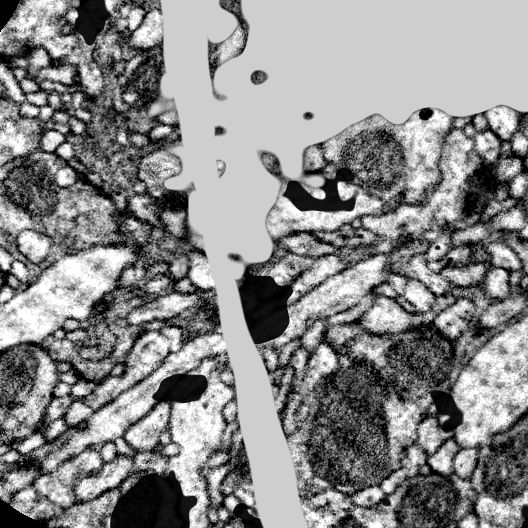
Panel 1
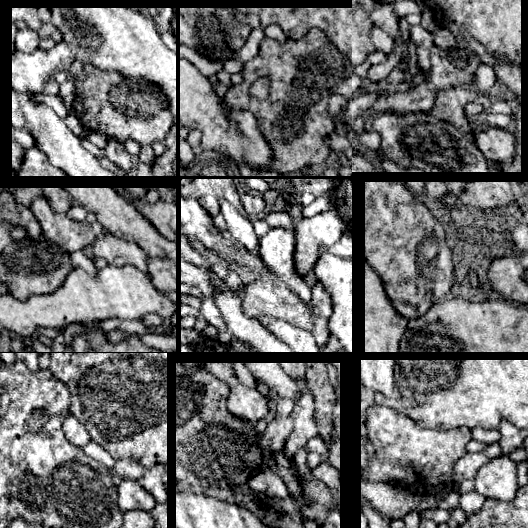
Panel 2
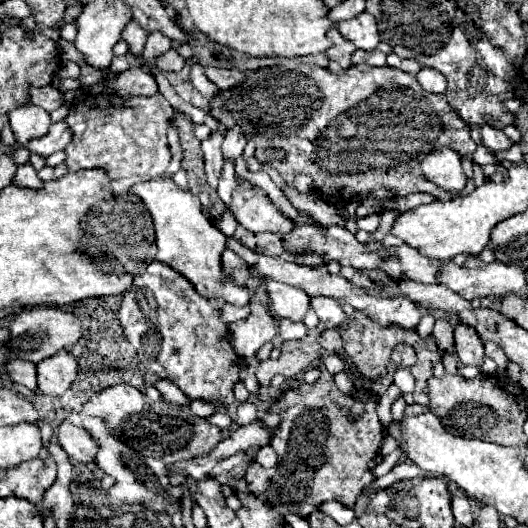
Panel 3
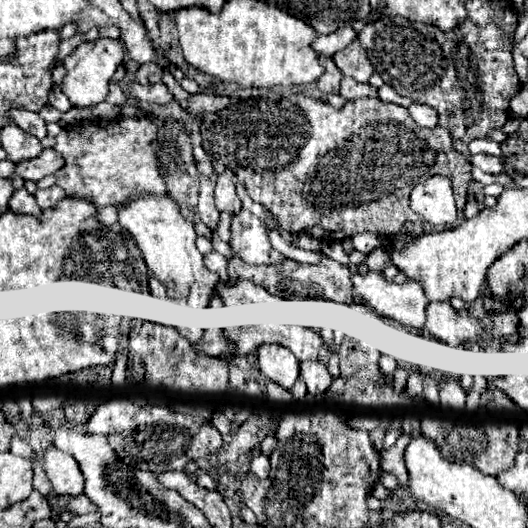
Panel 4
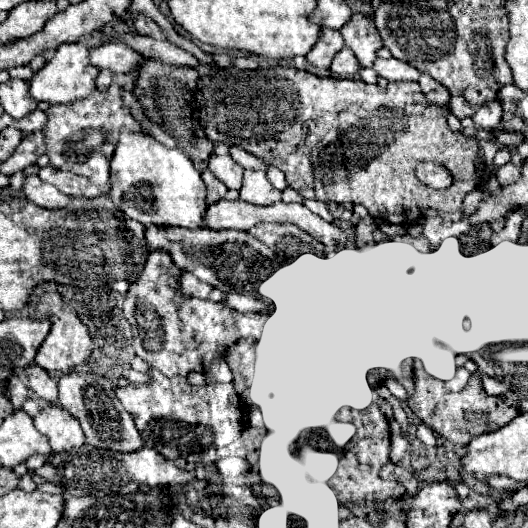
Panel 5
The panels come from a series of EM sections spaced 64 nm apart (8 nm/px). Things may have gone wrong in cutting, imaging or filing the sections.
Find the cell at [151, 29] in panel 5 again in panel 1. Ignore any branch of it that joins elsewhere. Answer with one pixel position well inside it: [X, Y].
[500, 256]

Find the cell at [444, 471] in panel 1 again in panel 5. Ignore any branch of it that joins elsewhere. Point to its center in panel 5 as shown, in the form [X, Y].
[361, 35]

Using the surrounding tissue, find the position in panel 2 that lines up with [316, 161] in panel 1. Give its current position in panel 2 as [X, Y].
[410, 308]

